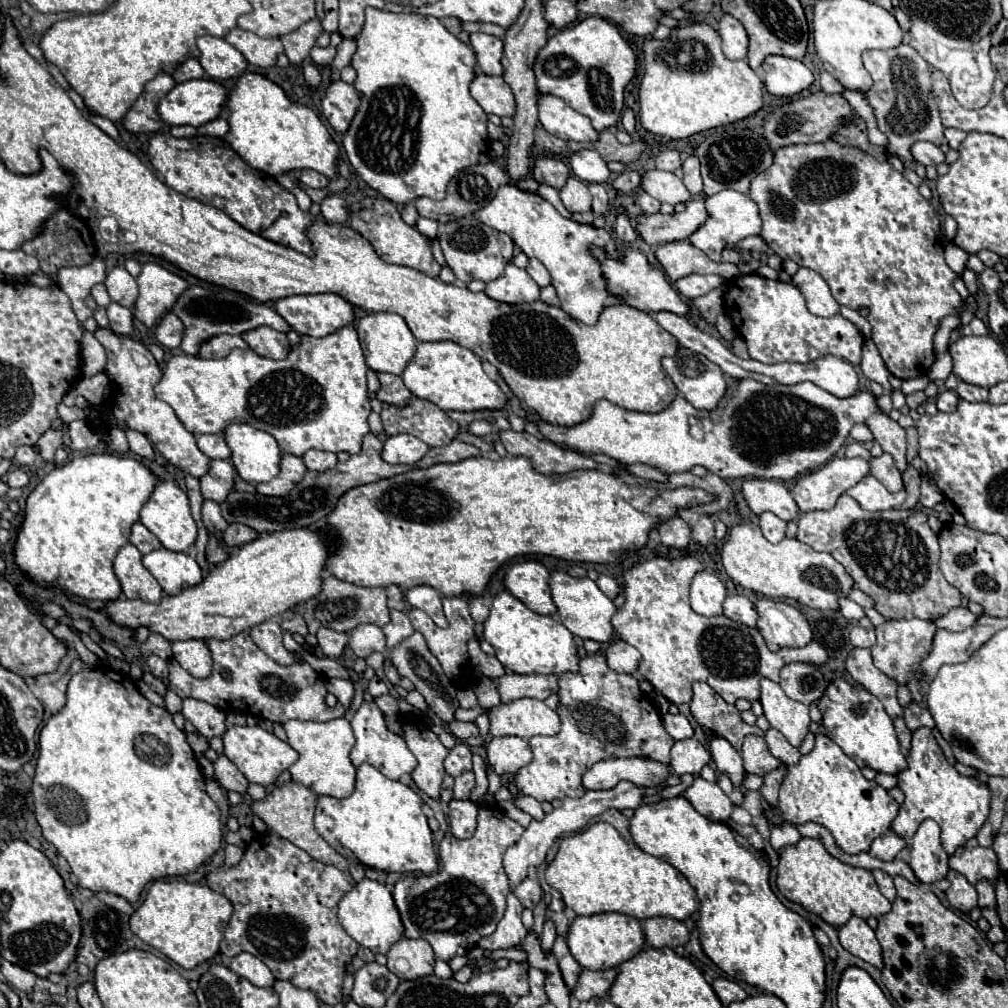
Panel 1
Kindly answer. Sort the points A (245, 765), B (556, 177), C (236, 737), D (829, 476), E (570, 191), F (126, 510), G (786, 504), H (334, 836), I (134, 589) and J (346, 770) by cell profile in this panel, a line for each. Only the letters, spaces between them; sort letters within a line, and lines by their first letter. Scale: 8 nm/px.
A C
B
D
E
F
G
H
I
J

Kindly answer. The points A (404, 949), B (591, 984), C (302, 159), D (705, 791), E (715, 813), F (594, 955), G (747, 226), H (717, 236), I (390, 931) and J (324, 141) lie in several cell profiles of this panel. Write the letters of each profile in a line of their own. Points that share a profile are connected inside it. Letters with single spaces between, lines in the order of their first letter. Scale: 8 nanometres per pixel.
A
B
C J
D E
F
G H
I

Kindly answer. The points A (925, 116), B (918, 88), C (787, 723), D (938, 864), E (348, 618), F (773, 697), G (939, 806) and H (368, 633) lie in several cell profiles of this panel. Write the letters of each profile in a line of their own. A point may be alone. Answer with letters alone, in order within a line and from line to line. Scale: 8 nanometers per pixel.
A B
C F
D
E
G
H

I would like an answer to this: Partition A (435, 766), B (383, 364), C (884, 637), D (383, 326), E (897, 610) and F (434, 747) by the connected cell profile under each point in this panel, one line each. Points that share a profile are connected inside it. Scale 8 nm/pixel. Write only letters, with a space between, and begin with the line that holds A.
A F
B D
C
E

